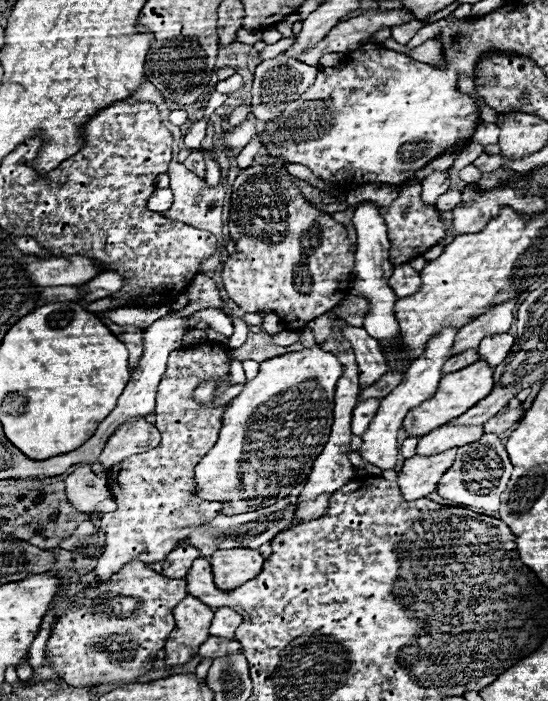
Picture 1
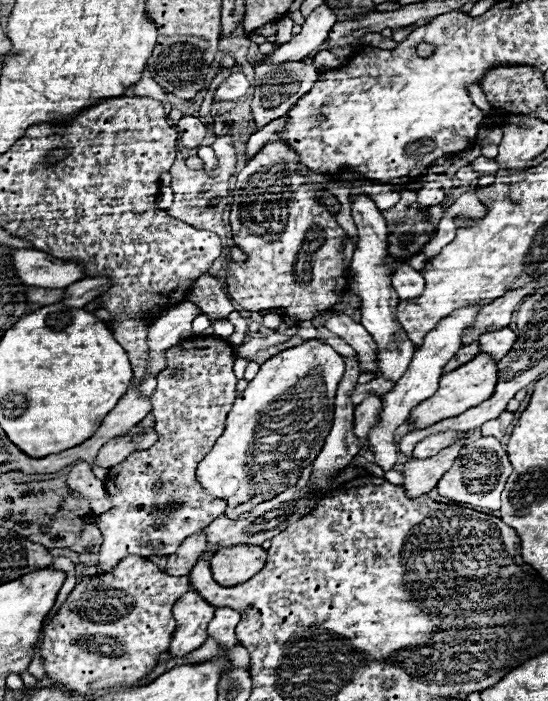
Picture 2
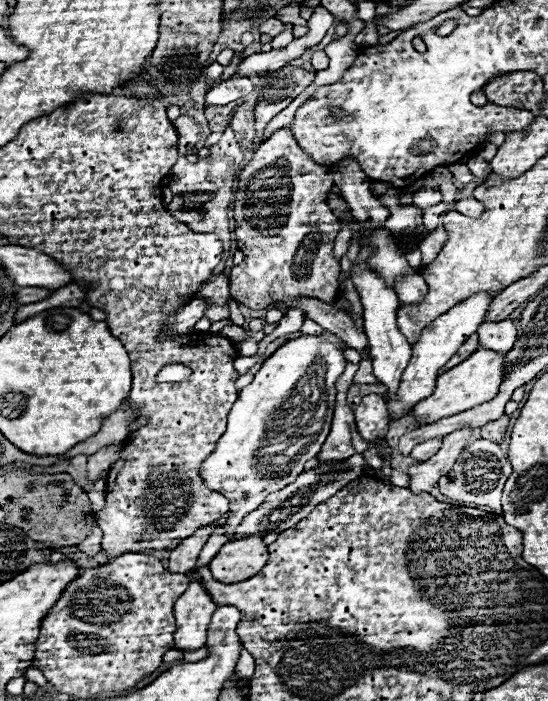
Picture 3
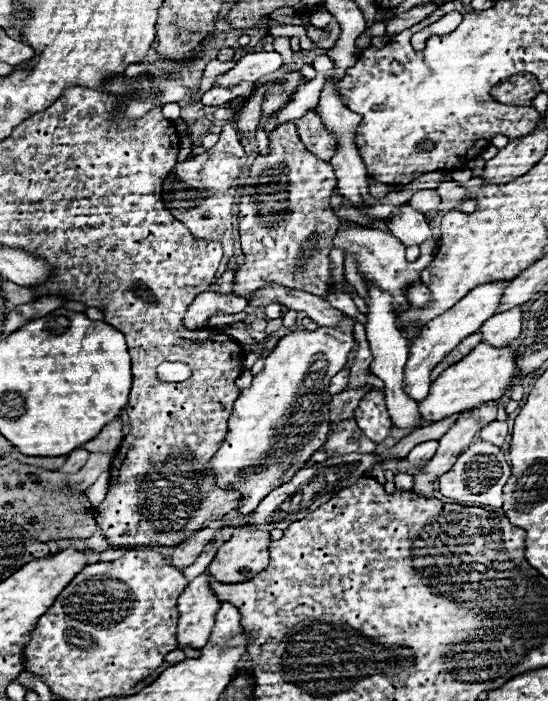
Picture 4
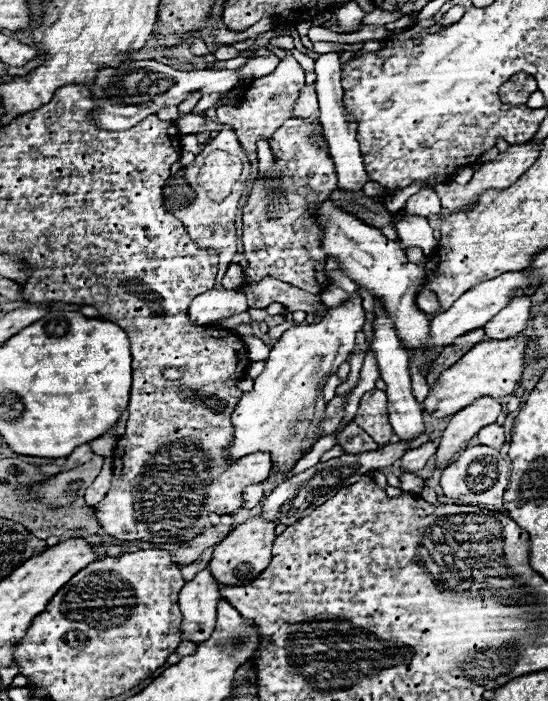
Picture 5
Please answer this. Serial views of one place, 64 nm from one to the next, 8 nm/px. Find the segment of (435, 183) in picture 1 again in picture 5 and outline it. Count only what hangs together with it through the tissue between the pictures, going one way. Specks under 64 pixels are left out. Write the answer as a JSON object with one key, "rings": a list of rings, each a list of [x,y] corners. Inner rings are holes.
{"rings":[[[422,188],[418,190],[404,206],[404,212],[408,214],[416,214],[416,216],[432,216],[432,214],[438,214],[442,210],[440,206],[440,198],[438,194],[432,190],[432,188]]]}

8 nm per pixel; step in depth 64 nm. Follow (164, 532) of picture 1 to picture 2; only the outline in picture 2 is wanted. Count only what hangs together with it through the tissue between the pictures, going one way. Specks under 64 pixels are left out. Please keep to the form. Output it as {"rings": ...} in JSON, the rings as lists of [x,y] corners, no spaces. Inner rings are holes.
{"rings":[[[190,336],[182,344],[170,348],[166,352],[168,368],[158,374],[158,388],[152,394],[152,414],[156,416],[154,430],[158,432],[158,442],[150,450],[134,452],[124,462],[110,468],[104,484],[108,498],[112,500],[112,510],[98,516],[98,528],[102,530],[104,542],[100,548],[98,572],[110,572],[120,560],[128,556],[168,556],[176,552],[180,542],[188,538],[188,534],[200,532],[208,522],[216,516],[224,514],[226,502],[212,498],[204,492],[204,488],[196,482],[196,466],[198,462],[212,450],[216,438],[220,438],[226,422],[226,414],[232,408],[236,398],[236,376],[232,372],[234,364],[234,348],[214,336]]]}

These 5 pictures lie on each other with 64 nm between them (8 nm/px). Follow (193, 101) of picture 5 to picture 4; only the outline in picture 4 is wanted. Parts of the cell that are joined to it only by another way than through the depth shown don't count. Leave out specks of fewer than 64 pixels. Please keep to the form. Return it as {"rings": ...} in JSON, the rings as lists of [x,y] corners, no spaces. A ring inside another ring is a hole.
{"rings":[[[210,60],[208,66],[206,66],[206,70],[204,70],[204,76],[202,76],[202,86],[200,86],[198,93],[189,103],[194,103],[199,100],[204,92],[210,90],[210,88],[214,86],[216,76],[228,72],[230,68],[234,68],[234,64],[236,64],[236,62],[232,62],[232,60],[230,60],[228,64],[222,64],[222,62],[218,62],[218,60]]]}

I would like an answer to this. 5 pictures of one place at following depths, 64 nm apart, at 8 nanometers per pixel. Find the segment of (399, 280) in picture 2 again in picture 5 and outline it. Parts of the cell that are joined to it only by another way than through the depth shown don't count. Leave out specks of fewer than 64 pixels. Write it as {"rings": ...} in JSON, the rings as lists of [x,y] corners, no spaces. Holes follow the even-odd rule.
{"rings":[[[420,288],[420,292],[416,294],[416,304],[418,304],[418,308],[422,310],[422,312],[436,312],[436,314],[440,314],[442,310],[440,310],[440,306],[438,306],[438,300],[436,300],[436,296],[428,290],[428,288]]]}

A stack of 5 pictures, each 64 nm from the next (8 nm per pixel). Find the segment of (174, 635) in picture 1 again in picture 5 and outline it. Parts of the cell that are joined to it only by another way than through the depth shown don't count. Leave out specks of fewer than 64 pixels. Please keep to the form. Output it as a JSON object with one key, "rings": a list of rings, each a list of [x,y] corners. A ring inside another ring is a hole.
{"rings":[[[208,568],[198,572],[194,580],[186,582],[178,598],[178,606],[182,610],[182,640],[190,640],[194,644],[208,640],[216,624],[218,602],[218,582],[212,578]]]}

